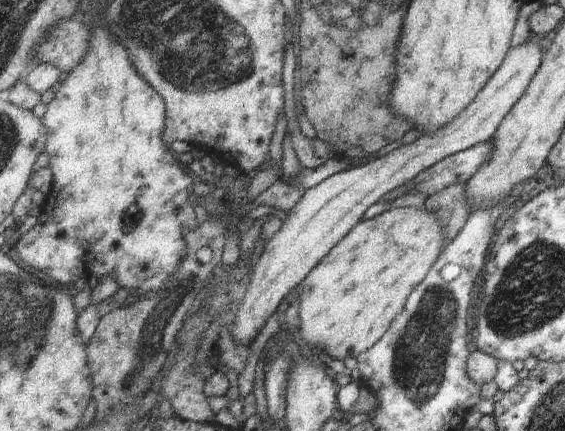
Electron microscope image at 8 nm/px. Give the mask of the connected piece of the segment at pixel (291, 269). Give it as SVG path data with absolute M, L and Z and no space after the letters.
M530 36L520 45L512 46L502 65L486 82L474 101L449 124L437 132L426 134L400 148L389 148L356 167L331 175L318 185L306 189L300 200L289 209L281 228L267 241L264 253L255 265L248 291L239 307L233 339L250 345L268 325L268 319L280 309L283 300L319 265L331 249L361 221L368 207L389 191L410 181L421 171L449 155L490 141L504 116L523 96L543 61L542 43Z

